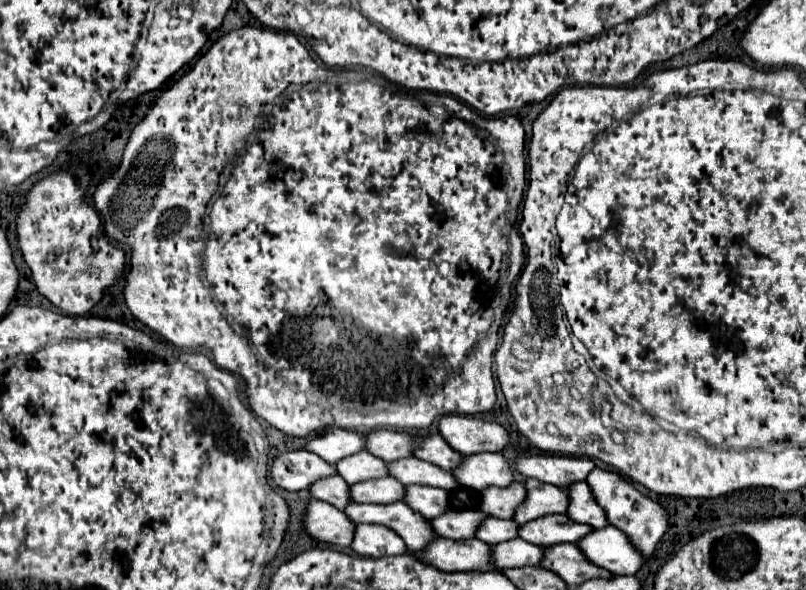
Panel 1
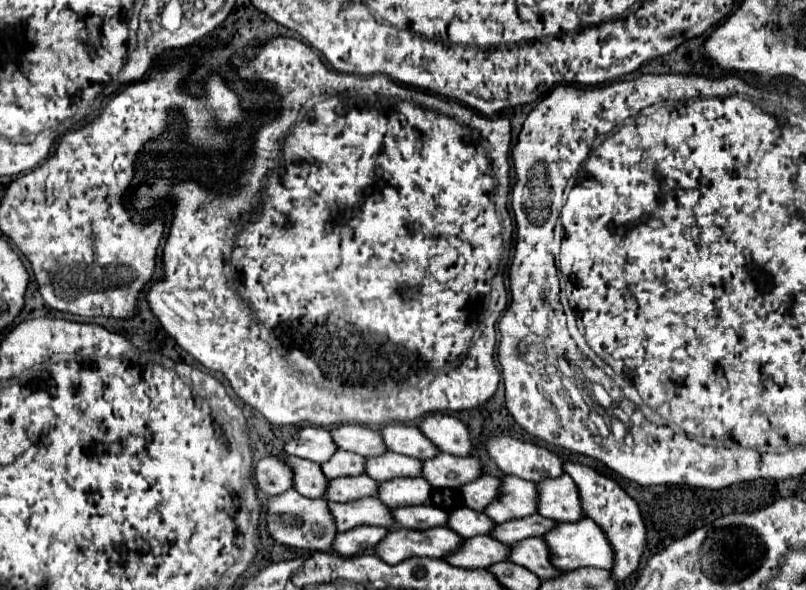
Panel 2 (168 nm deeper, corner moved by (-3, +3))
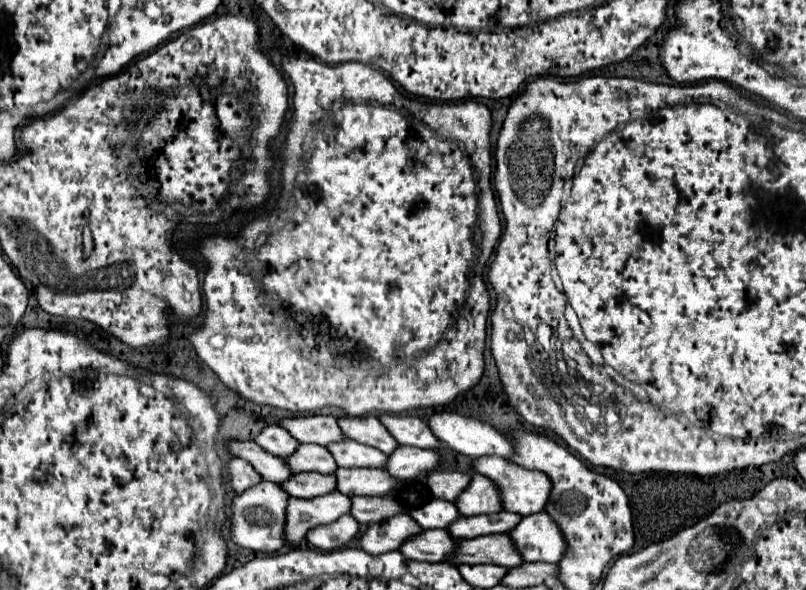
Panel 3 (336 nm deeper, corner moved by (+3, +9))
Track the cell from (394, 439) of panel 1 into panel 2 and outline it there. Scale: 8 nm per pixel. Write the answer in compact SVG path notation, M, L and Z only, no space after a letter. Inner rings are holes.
M338 425L332 429L334 441L340 449L364 455L364 457L376 457L384 455L388 447L384 445L382 433L372 427L364 425Z

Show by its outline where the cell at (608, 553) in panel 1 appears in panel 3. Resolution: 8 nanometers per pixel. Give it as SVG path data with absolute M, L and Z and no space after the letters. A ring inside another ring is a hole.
M544 513L522 517L520 523L508 531L508 537L524 561L556 563L564 555L564 537L560 537L560 529L556 529L556 523Z

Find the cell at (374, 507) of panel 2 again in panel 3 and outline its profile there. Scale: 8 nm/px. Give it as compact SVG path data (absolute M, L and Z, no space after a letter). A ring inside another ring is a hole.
M326 493L312 499L292 499L286 509L286 525L284 525L284 543L300 543L308 529L316 525L326 525L336 521L338 517L348 513L350 497L342 493Z

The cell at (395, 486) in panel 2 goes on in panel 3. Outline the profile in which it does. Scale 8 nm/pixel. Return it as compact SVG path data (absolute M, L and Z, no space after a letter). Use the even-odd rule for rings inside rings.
M342 469L334 471L336 491L352 495L386 495L396 487L396 479L382 469Z

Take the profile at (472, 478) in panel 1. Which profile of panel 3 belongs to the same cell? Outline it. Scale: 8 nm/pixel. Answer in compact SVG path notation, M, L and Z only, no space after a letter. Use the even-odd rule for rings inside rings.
M396 447L388 455L388 461L384 463L382 469L396 479L414 479L420 473L436 469L438 463L440 457L434 451L426 451L418 447Z

